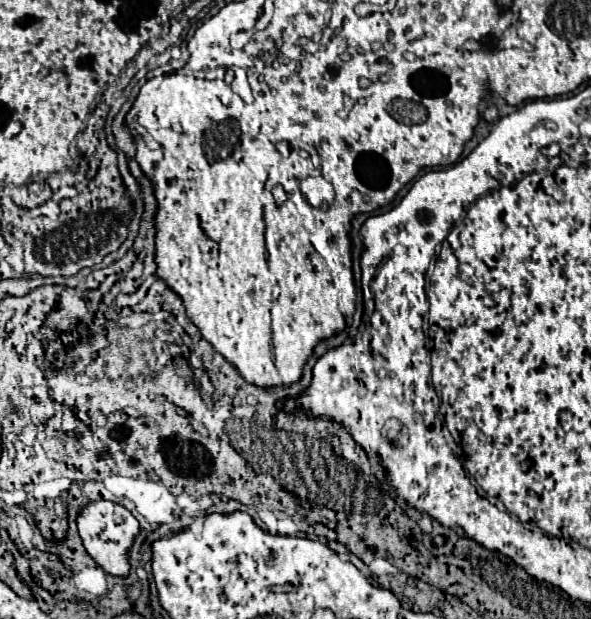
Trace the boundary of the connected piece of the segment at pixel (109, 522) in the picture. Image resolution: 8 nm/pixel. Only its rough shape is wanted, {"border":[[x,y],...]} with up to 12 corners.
{"border":[[90,503],[78,517],[86,551],[128,575],[140,525],[124,505]]}

